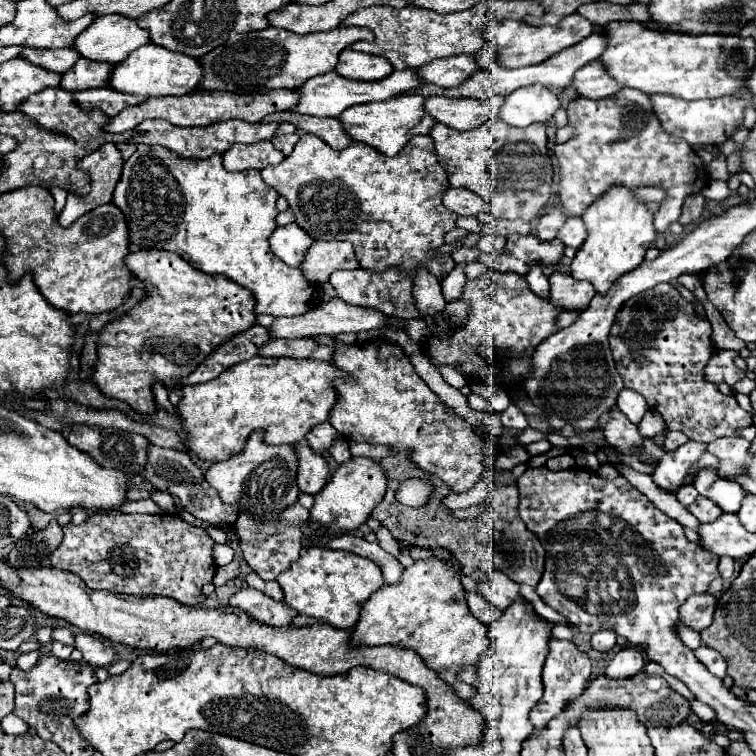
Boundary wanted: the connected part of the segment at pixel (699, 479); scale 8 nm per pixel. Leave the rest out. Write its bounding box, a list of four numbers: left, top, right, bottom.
[694,468,744,514]

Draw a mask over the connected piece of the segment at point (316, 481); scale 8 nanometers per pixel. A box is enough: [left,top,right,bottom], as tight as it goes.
[294,444,330,496]

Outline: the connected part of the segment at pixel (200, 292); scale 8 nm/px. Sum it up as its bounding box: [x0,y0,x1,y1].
[92,250,256,414]

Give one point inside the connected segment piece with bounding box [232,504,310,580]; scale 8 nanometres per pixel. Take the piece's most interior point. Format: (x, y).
(269, 548)

